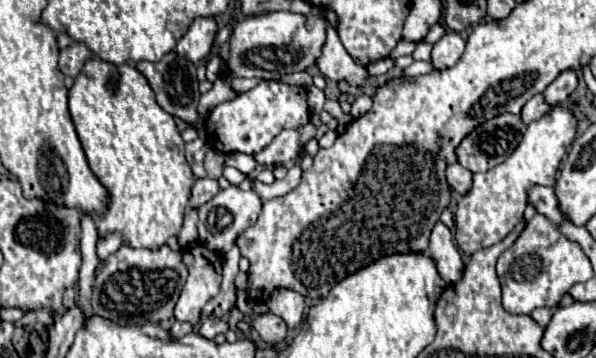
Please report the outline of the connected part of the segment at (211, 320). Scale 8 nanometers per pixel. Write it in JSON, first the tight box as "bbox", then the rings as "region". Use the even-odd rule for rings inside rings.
{"bbox":[199,316,229,340],"region":[[[209,316],[209,318],[201,324],[199,334],[205,336],[205,338],[209,338],[209,340],[213,340],[217,334],[227,332],[227,330],[229,330],[227,320],[223,320],[223,318],[219,318],[219,316]]]}

